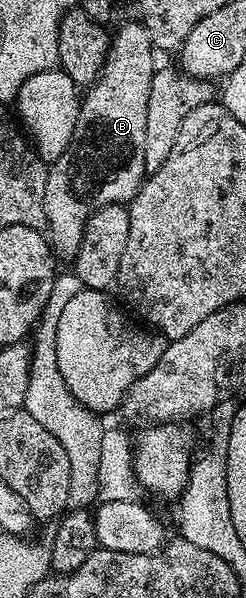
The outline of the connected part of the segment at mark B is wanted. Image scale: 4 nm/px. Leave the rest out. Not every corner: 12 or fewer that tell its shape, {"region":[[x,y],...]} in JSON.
{"region":[[115,30],[43,192],[49,246],[72,263],[85,225],[147,177],[155,47]]}

